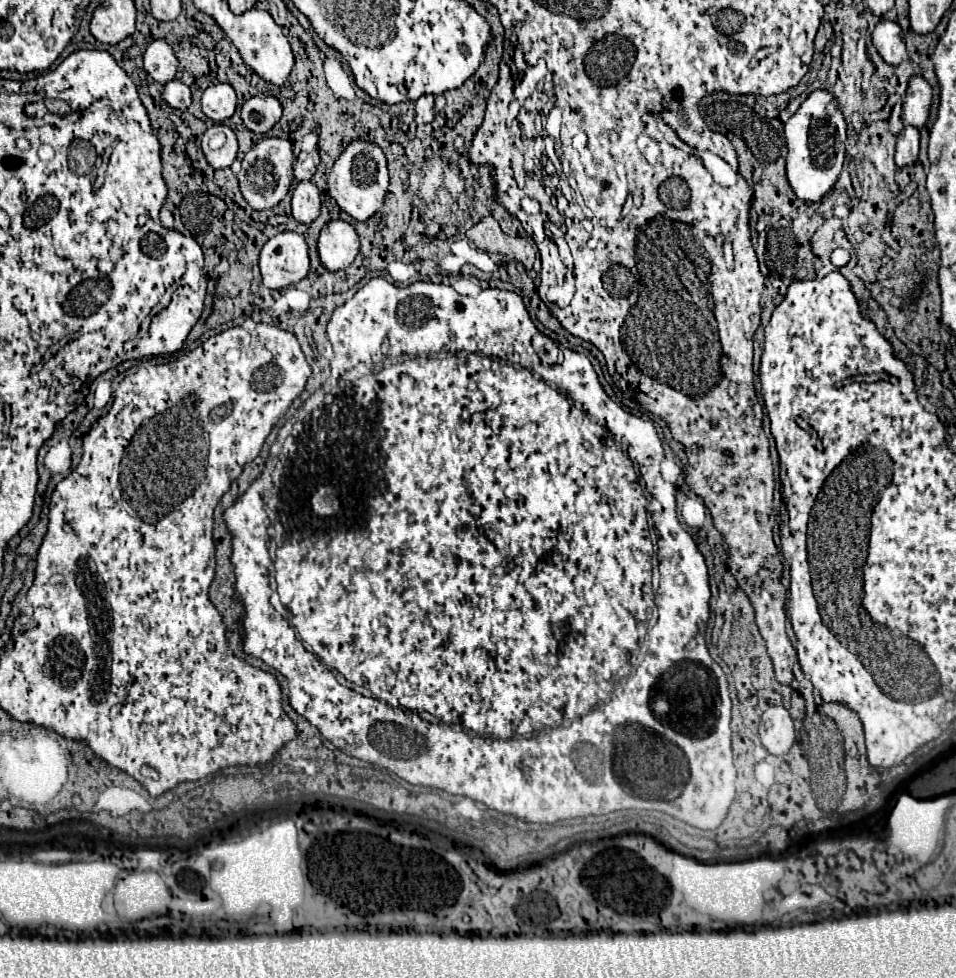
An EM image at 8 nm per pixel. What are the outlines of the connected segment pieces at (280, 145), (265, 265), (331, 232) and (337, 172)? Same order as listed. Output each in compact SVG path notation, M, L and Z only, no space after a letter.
M264 138L260 140L242 160L242 168L238 172L238 182L242 196L254 210L268 210L274 208L290 190L292 184L292 144L284 138Z
M282 232L270 238L260 252L260 272L266 288L286 288L308 276L310 258L304 236Z
M330 220L318 238L318 254L328 270L350 266L358 254L360 242L356 230L344 220Z
M352 140L338 160L334 162L334 168L328 176L328 192L336 200L336 204L348 212L352 218L364 222L368 220L376 210L380 210L384 202L384 194L388 188L388 168L386 168L386 156L382 148L374 142L366 140Z

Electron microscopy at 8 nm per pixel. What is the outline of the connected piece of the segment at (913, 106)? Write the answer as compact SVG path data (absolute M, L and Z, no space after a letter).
M920 74L912 76L908 82L904 110L902 110L904 124L922 128L928 120L930 104L932 104L932 86L924 80L924 76L920 76Z

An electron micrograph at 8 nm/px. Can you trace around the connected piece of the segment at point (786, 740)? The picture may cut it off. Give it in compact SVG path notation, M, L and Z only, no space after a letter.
M770 706L762 714L758 734L764 748L774 756L786 754L790 746L796 742L794 722L792 722L790 712L784 706Z

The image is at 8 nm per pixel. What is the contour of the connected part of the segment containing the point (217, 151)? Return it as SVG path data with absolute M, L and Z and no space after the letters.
M212 124L202 136L202 150L212 168L230 168L238 154L236 134L224 124Z

